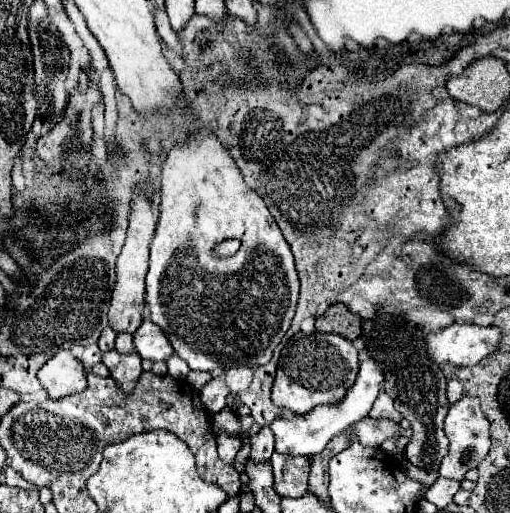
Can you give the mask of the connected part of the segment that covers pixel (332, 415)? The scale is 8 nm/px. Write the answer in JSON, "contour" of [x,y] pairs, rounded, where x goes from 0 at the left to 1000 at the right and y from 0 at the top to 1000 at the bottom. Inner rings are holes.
{"contour":[[[716,700],[708,708],[704,719],[704,735],[692,750],[692,758],[684,758],[684,766],[676,770],[676,778],[669,778],[669,786],[653,789],[653,793],[622,793],[622,801],[610,801],[606,809],[590,809],[578,817],[539,817],[527,832],[539,848],[539,879],[543,883],[563,883],[563,887],[622,887],[637,875],[637,867],[645,864],[645,856],[669,840],[676,840],[676,832],[688,832],[692,825],[700,825],[700,817],[712,817],[724,809],[747,750],[755,743],[751,719],[743,712],[743,704],[735,700]]]}

